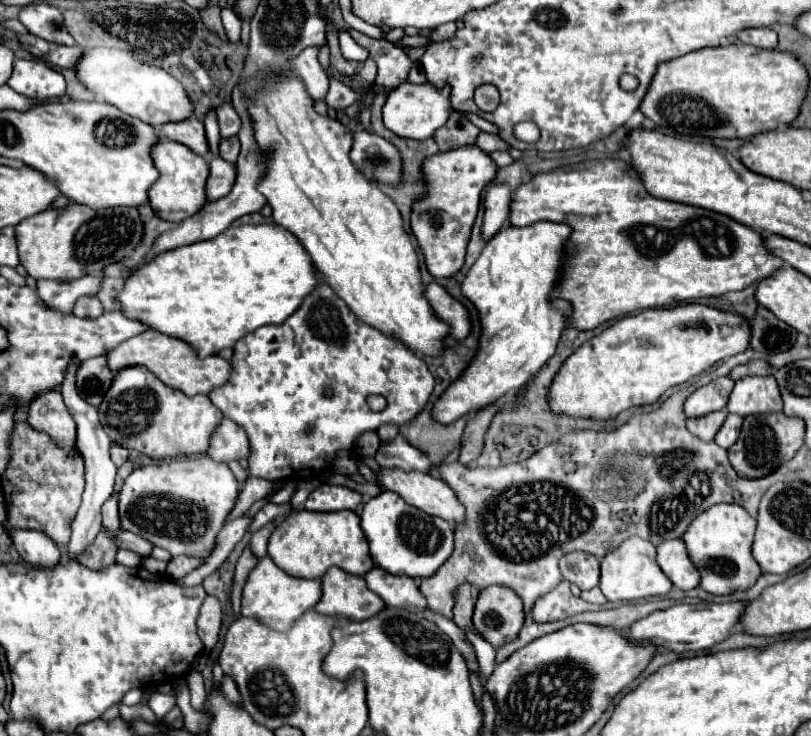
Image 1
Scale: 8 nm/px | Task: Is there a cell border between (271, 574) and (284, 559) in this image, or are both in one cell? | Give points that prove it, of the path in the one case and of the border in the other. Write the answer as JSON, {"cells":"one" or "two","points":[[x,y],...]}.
{"cells":"two","points":[[267,556],[273,560],[273,563],[279,569],[282,569],[290,576],[319,580]]}

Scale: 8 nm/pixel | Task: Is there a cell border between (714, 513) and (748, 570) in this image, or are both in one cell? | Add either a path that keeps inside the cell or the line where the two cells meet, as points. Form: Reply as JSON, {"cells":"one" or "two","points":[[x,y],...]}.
{"cells":"one","points":[[728,542]]}

